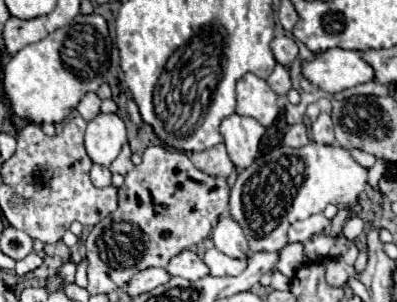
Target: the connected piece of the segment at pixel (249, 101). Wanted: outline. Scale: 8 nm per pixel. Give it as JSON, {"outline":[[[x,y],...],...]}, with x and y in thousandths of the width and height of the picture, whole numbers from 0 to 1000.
{"outline":[[[622,242],[597,268],[597,354],[592,374],[597,381],[622,381],[647,394],[662,421],[678,421],[698,374],[698,315],[678,295],[678,281],[668,275],[668,262]]]}

